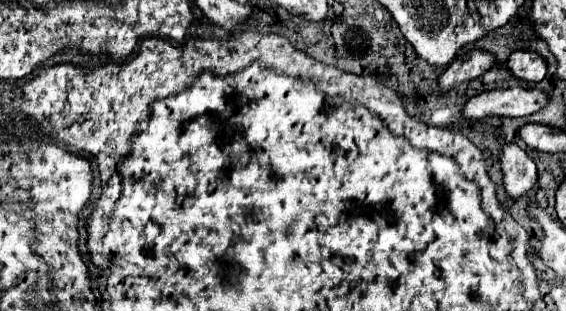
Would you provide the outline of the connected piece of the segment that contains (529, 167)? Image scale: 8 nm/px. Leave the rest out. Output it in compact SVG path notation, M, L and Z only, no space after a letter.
M504 144L502 148L502 172L504 188L512 200L528 196L528 192L538 184L538 172L532 158L518 144Z

